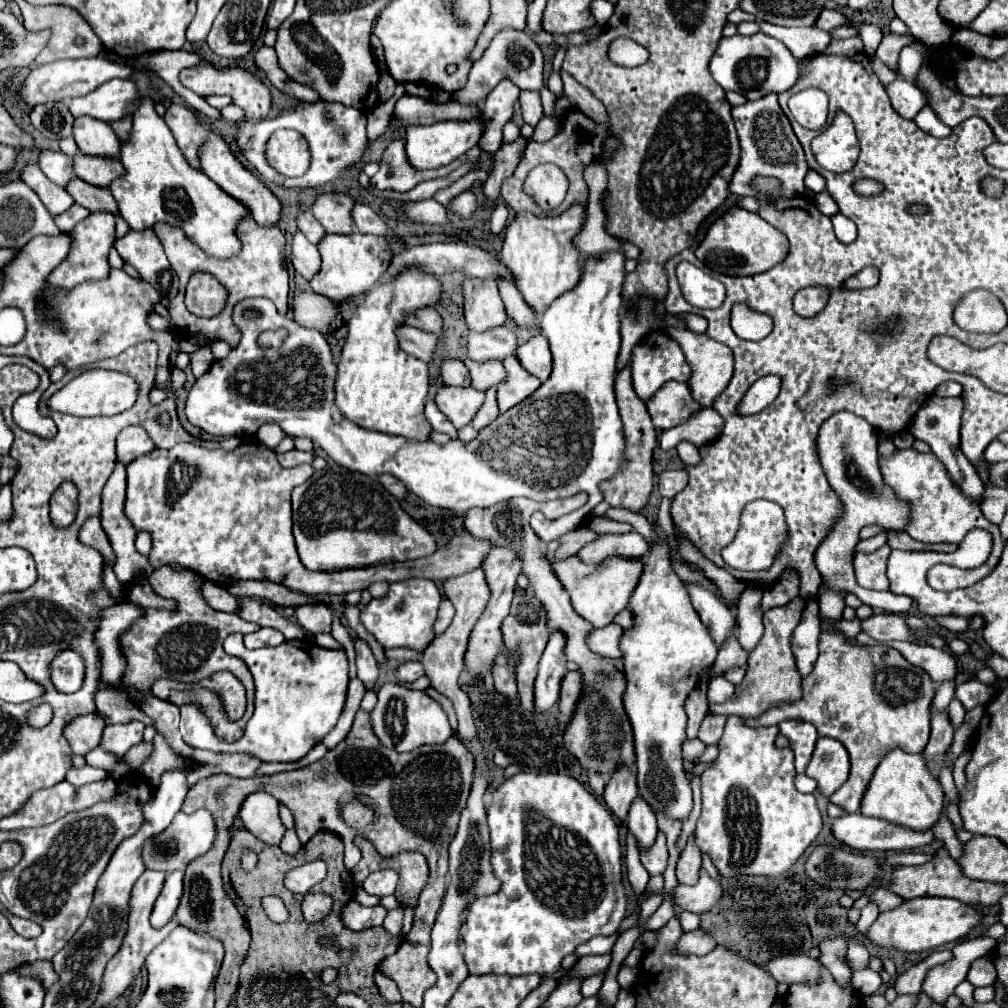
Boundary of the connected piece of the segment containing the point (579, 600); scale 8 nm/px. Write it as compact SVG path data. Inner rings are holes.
M577 554L563 560L547 556L547 562L553 568L559 582L563 584L563 588L569 592L575 612L579 612L579 616L591 622L591 626L607 626L607 622L613 622L615 614L627 608L627 602L635 586L639 584L645 566L645 558L623 558L623 556L605 558L601 564L593 566L585 564Z

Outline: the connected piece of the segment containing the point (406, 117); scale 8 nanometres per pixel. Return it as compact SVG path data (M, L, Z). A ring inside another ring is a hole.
M403 94L393 108L391 126L395 130L407 128L407 126L429 126L441 120L463 120L463 118L475 118L479 116L481 108L477 104L461 104L455 98L451 98L445 104L439 104L431 98Z

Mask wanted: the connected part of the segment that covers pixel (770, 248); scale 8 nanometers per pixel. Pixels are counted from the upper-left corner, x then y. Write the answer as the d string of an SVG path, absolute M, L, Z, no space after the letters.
M743 208L729 210L723 218L711 224L705 240L695 250L695 256L713 272L727 276L753 276L771 270L785 260L789 252L789 242L777 228L767 224L759 214L747 212Z

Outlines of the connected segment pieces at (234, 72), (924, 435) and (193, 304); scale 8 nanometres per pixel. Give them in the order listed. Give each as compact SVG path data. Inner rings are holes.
M203 62L199 66L187 68L179 74L179 80L185 88L193 90L195 94L199 94L201 98L213 96L213 94L227 94L233 98L233 104L241 106L245 110L245 118L247 120L263 120L267 118L269 110L271 110L271 94L267 90L267 86L249 70L243 70L239 66L215 66L213 62Z
M929 398L925 404L923 404L923 410L919 410L913 418L913 424L909 426L909 432L927 442L931 448L933 448L933 454L945 464L947 472L951 474L953 482L957 482L957 486L973 496L973 498L979 498L983 494L983 484L977 476L977 470L971 462L967 462L967 458L963 456L960 446L960 427L961 427L961 412L963 412L963 402L961 398ZM929 420L935 420L935 424L929 424Z
M195 272L187 284L185 304L195 316L213 318L227 304L227 288L209 272Z

